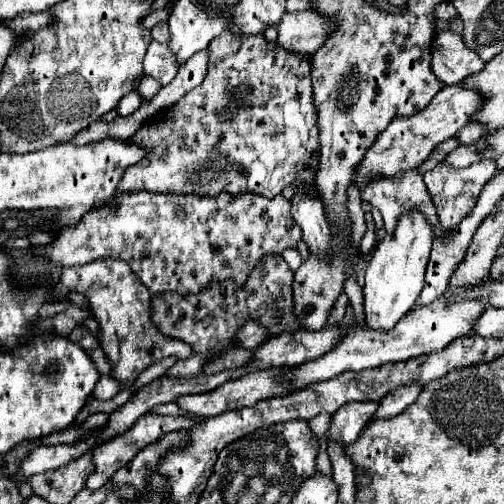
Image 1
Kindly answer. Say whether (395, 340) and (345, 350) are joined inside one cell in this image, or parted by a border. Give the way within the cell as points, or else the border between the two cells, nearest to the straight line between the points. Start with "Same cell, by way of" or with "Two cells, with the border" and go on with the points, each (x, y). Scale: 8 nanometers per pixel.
Same cell, by way of (377, 353), (350, 346)

